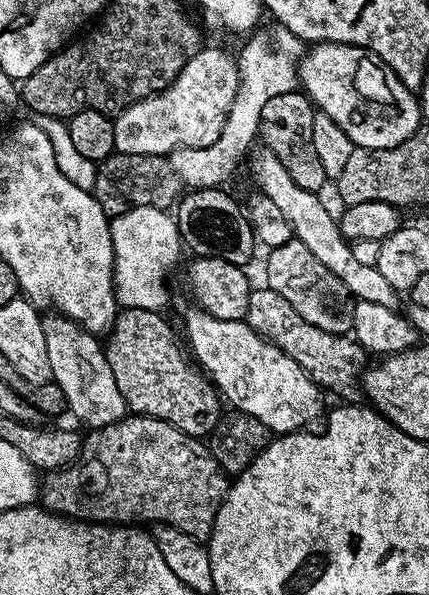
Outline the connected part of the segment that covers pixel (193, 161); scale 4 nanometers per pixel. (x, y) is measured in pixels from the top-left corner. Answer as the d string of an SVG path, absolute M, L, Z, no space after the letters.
M275 24L265 30L258 29L237 54L240 87L236 100L224 122L219 140L203 148L182 148L169 155L172 168L182 183L194 189L222 187L235 172L239 160L252 149L261 129L264 105L274 96L297 90L300 87L298 66L307 53L307 44L286 26Z

